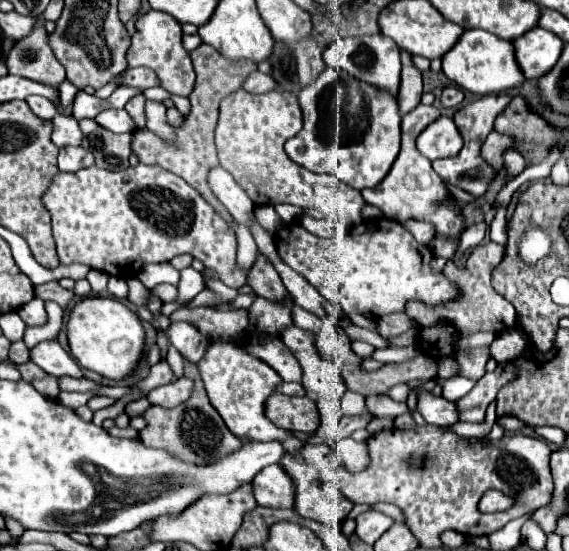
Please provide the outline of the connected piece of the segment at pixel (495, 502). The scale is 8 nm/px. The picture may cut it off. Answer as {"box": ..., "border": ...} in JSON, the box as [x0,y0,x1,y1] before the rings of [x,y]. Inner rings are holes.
{"box":[479,490,517,512],"border":[[[487,490],[481,500],[479,500],[479,510],[495,512],[495,510],[505,510],[505,506],[513,506],[517,500],[499,492],[499,490]]]}

